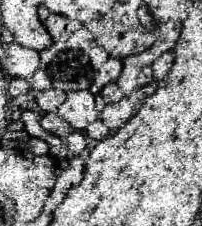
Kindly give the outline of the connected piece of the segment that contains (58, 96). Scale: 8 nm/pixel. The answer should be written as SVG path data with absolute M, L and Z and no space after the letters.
M44 91L40 93L36 105L42 113L48 113L48 111L56 111L64 103L64 99L66 99L64 91Z

